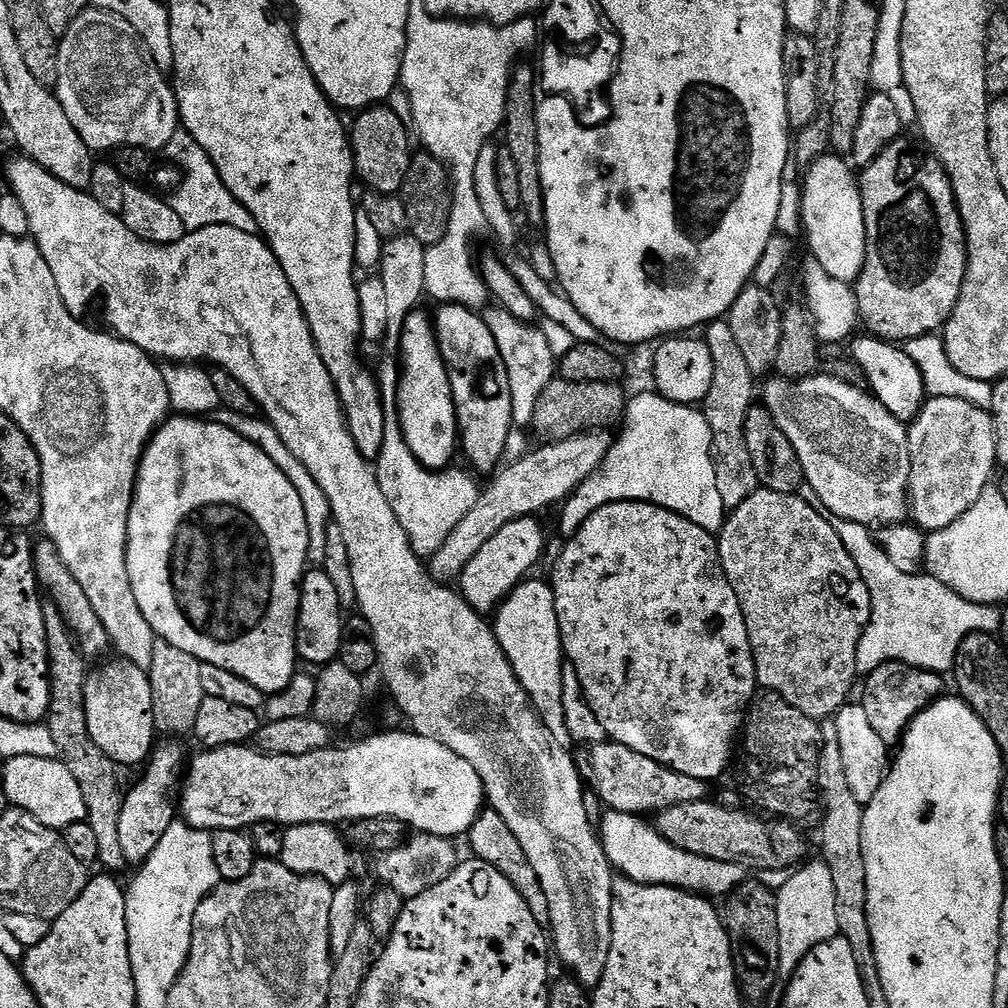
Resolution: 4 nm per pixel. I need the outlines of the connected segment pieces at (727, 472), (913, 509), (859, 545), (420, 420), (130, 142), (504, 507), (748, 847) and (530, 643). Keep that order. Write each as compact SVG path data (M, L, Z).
M727 319L714 320L707 325L703 329L702 339L709 346L715 366L713 386L702 404L702 411L712 430L718 494L722 494L725 509L731 510L742 506L742 502L746 502L746 498L750 498L750 494L754 494L760 487L760 479L754 470L754 462L750 458L744 433L748 411L754 407L755 400L752 399L755 396L757 399L758 396L758 380L750 370L742 349L738 347L734 330L730 330Z
M932 396L926 407L908 428L908 441L912 465L910 466L910 482L908 498L910 516L914 524L925 533L936 533L950 526L964 512L970 510L974 502L989 487L992 471L997 471L996 463L996 430L992 421L992 413L988 408L963 401L962 398Z
M839 520L836 525L843 545L858 566L871 598L870 619L856 654L859 675L867 676L888 662L904 662L942 674L955 667L957 651L969 634L998 632L1002 616L997 605L966 601L935 577L924 572L906 574L899 570L867 525L849 520Z
M422 310L412 311L406 318L404 333L401 336L398 357L400 364L400 417L398 423L404 431L410 450L420 464L433 470L443 470L453 463L452 455L458 452L458 425L456 423L456 402L452 393L452 378L444 355L440 352L440 341L436 339L434 320Z
M95 6L89 8L81 16L74 18L74 22L59 37L56 57L58 58L58 82L54 91L62 102L62 110L66 110L66 118L70 118L70 122L74 122L74 130L78 130L78 134L82 134L82 142L86 142L88 148L97 153L104 152L107 148L109 150L142 148L149 153L159 153L166 146L166 142L170 142L170 138L174 138L174 134L181 127L180 111L176 105L176 93L169 77L154 62L154 58L148 53L148 47L144 44L144 39L136 33L134 26L130 26L130 22L126 22L126 18L118 18L118 14L106 12Z
M608 430L583 432L580 436L571 436L565 440L554 440L545 443L545 448L540 448L537 452L532 452L529 456L514 461L513 464L505 463L491 477L491 480L493 479L492 485L489 488L485 487L481 491L474 510L470 510L470 514L466 514L466 518L462 518L462 522L458 522L458 526L454 526L450 538L446 538L443 546L430 557L430 575L433 581L459 581L461 574L464 573L466 566L470 562L470 558L474 558L474 554L478 554L478 550L482 550L482 546L486 546L486 542L490 542L490 538L494 538L494 534L498 534L498 530L502 530L502 526L506 526L506 522L514 522L523 516L535 517L540 514L536 512L542 511L543 508L548 508L551 504L556 503L556 505L559 505L561 502L566 501L578 486L582 486L582 482L586 482L586 478L590 478L599 470L600 464L606 458L606 454L612 449L613 439L613 433Z
M709 798L686 802L682 806L670 806L655 813L656 832L662 834L666 842L690 854L698 854L702 858L718 862L742 864L749 870L765 868L768 872L776 872L779 868L791 869L809 855L808 844L793 821L765 818L755 811L743 812L740 808L727 808L724 804L715 804L714 800Z
M532 579L524 581L511 595L501 601L494 614L493 632L519 684L526 690L537 716L550 732L551 738L562 750L573 753L576 743L566 727L566 712L563 705L562 674L565 661L554 594L547 581Z

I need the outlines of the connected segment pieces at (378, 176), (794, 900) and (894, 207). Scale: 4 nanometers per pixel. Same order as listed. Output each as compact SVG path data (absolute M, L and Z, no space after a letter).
M373 106L363 109L360 116L350 124L350 143L352 145L352 162L354 172L368 183L367 187L374 192L400 194L404 191L406 174L412 165L414 149L413 137L402 124L394 110L387 106Z
M820 858L811 860L801 863L791 873L793 876L776 892L778 906L778 974L776 978L784 986L792 981L792 976L796 973L802 958L814 946L822 942L830 942L840 934L838 913L834 902L834 877L830 875L830 866Z
M907 138L895 140L893 144L886 146L886 150L882 150L882 154L878 154L878 158L874 158L874 162L870 162L858 176L862 206L866 214L866 262L862 266L860 277L854 281L854 291L863 327L868 327L865 329L871 335L889 342L907 342L918 339L919 336L939 333L948 323L950 314L962 294L962 282L966 278L966 266L968 265L968 243L964 237L964 219L960 217L960 207L956 205L956 195L950 178L940 159L932 155L931 151L921 147L919 143L917 144Z

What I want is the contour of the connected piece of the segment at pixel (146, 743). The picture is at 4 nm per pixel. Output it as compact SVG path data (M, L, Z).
M115 659L109 664L102 665L101 668L93 667L88 673L88 681L84 689L86 690L86 722L90 726L90 738L94 738L94 742L98 742L98 746L117 766L143 765L152 755L154 741L158 736L154 726L152 683L145 669L139 668L134 662L126 659Z

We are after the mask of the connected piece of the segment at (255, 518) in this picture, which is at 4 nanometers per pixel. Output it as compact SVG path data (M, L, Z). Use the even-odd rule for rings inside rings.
M176 414L165 419L164 423L156 429L152 439L148 441L144 457L140 460L140 468L136 472L136 492L132 496L128 515L126 566L130 574L130 586L134 590L134 598L138 598L138 610L142 610L146 622L150 622L153 632L159 639L170 642L170 646L178 646L178 650L186 650L186 654L190 654L201 664L222 666L222 670L230 670L230 674L238 674L240 678L246 678L266 694L282 691L298 671L297 616L301 580L308 564L306 563L308 524L310 518L306 514L302 498L298 498L298 490L294 490L290 478L282 474L280 467L257 444L242 438L233 428L217 424L212 418Z

